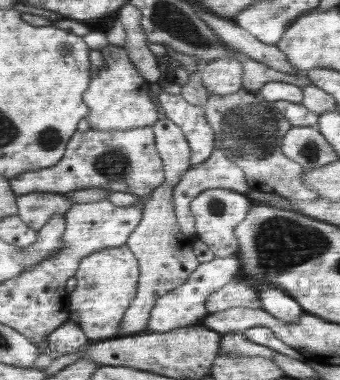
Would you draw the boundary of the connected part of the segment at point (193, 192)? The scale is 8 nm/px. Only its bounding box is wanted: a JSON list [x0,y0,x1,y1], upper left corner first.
[170,149,249,239]

